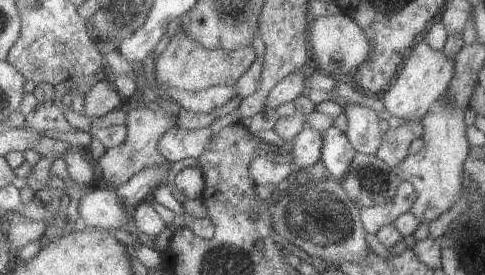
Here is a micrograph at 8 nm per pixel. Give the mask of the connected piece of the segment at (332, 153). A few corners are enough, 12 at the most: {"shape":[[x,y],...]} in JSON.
{"shape":[[333,125],[322,131],[320,161],[330,180],[345,178],[354,153]]}

